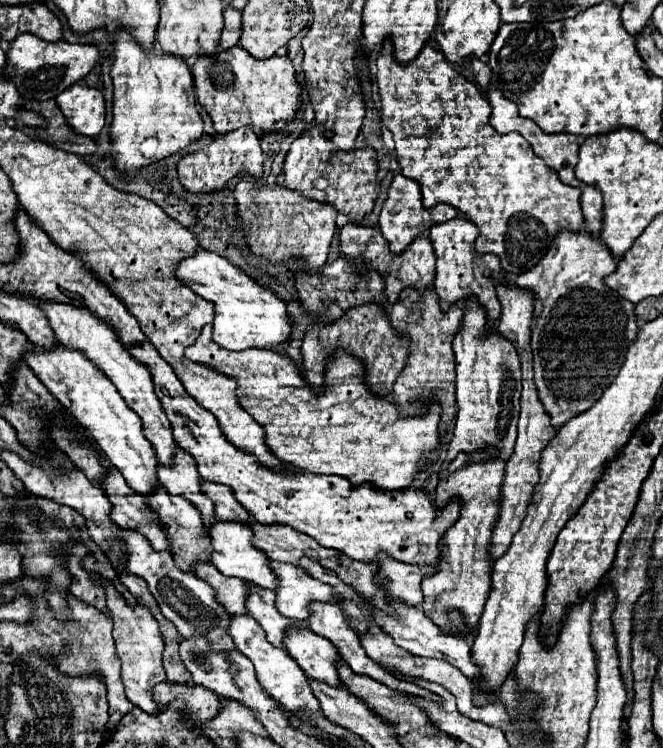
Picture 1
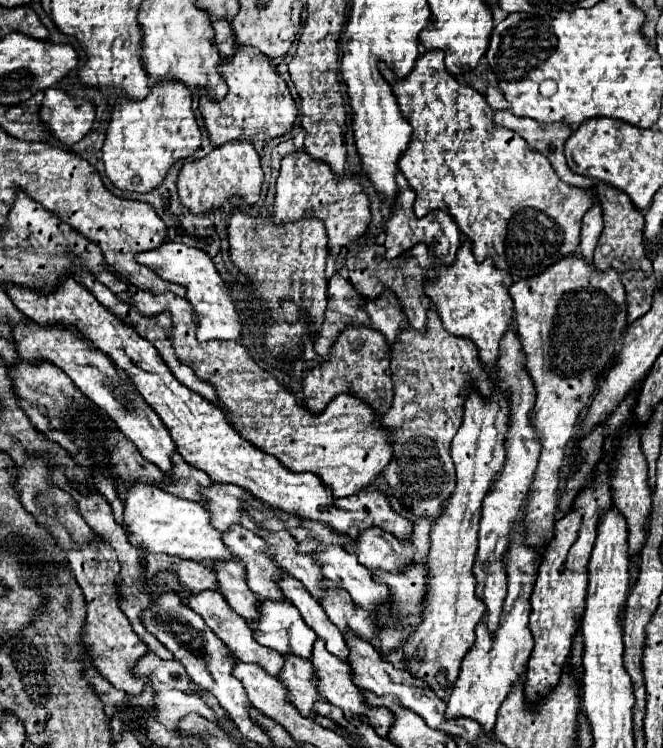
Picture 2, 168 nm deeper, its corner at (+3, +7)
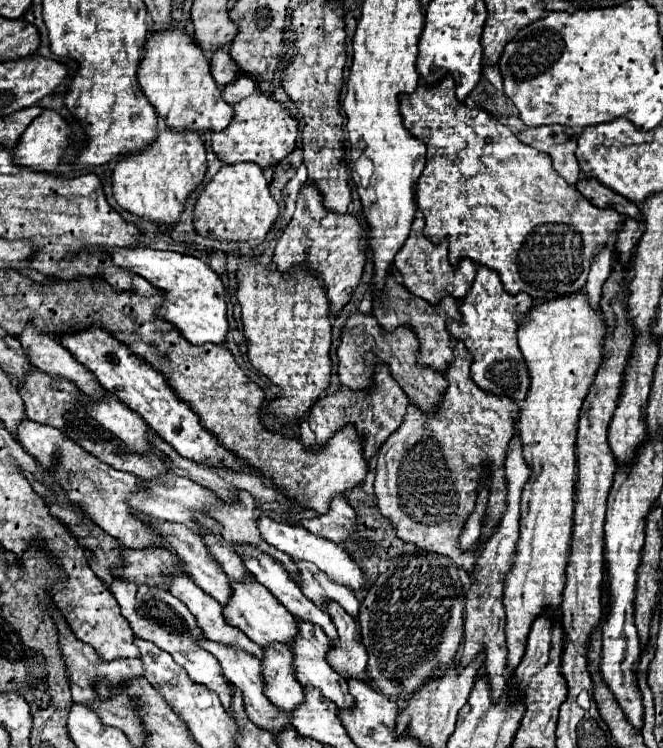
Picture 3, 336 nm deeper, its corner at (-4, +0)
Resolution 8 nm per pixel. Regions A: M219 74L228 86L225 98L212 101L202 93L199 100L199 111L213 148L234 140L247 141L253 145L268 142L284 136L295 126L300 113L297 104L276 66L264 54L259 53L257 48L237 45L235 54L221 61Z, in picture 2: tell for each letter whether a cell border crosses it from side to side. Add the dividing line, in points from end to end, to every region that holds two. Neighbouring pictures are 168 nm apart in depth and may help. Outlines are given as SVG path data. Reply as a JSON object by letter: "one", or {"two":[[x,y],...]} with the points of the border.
{"A":"one"}

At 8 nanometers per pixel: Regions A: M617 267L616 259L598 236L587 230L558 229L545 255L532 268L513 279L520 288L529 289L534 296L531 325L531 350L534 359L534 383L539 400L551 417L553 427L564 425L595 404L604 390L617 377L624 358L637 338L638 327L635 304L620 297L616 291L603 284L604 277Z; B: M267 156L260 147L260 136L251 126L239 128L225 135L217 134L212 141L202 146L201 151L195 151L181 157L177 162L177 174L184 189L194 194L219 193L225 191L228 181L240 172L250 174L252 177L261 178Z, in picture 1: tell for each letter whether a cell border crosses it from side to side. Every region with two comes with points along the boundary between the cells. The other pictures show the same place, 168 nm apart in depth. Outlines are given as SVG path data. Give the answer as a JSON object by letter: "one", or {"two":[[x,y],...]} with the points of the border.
{"A":"one","B":"one"}

